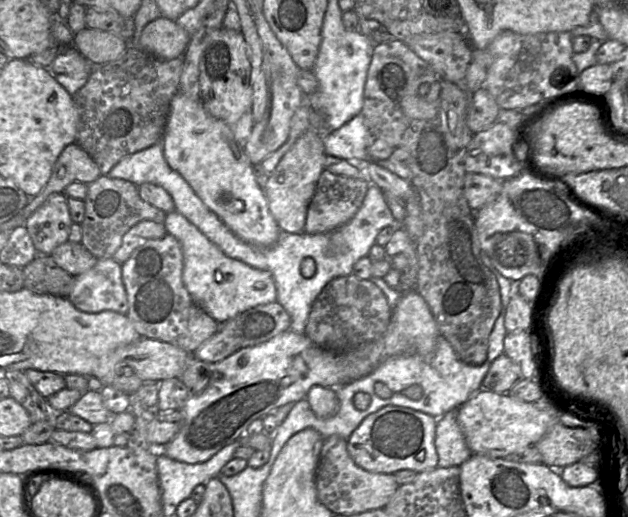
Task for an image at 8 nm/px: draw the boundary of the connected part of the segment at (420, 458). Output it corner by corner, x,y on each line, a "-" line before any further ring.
388,405
368,415
347,441
352,460
362,469
374,473
394,474
399,470
417,473
438,466
434,440
437,420
410,408

